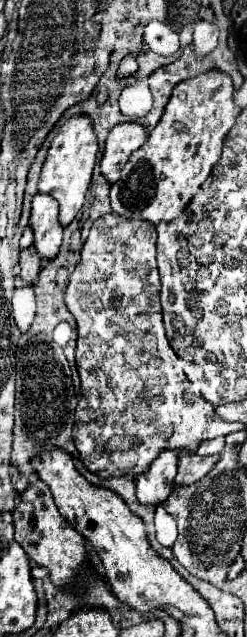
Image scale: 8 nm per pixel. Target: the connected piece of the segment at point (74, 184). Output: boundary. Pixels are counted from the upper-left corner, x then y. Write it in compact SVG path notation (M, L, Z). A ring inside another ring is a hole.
M81 115L81 117L73 117L73 119L65 121L65 125L59 129L59 133L55 135L55 139L47 151L47 159L43 163L37 189L39 189L39 193L47 193L53 199L57 199L61 227L67 227L75 219L79 209L83 207L85 193L91 183L91 175L93 175L93 167L95 167L97 147L99 147L97 135L93 131L91 119L87 115Z

